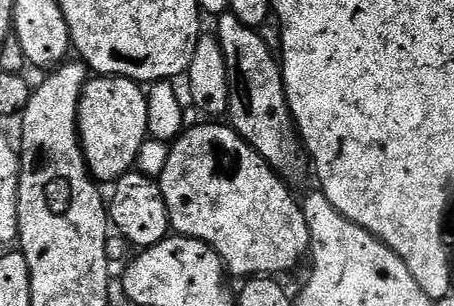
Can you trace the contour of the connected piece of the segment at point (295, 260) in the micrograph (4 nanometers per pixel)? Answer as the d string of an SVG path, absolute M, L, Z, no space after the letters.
M223 122L203 123L207 124L195 124L192 128L190 125L174 139L169 147L165 170L161 170L157 178L169 210L171 232L208 244L219 255L224 269L232 277L271 278L279 274L275 272L293 271L302 262L303 255L312 251L302 203L291 197L292 189L267 165L265 158L253 150L253 146L246 144L235 133L234 128Z

